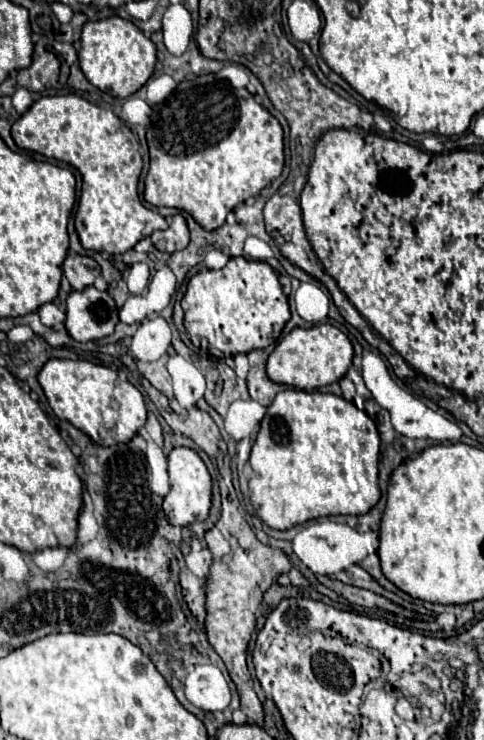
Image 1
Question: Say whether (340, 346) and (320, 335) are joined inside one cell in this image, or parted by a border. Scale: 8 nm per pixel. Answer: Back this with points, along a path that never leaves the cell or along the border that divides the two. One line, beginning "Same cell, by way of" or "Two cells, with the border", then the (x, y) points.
Same cell, by way of (329, 347)

